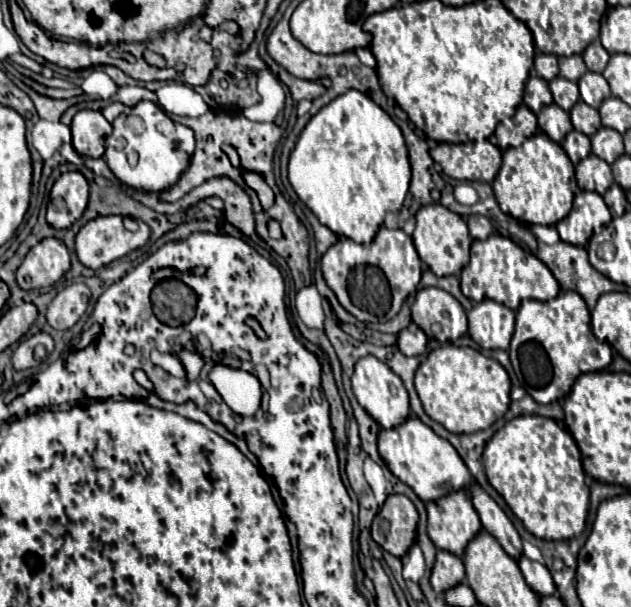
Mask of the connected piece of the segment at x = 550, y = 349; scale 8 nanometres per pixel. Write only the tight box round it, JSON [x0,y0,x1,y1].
[510,293,612,403]

